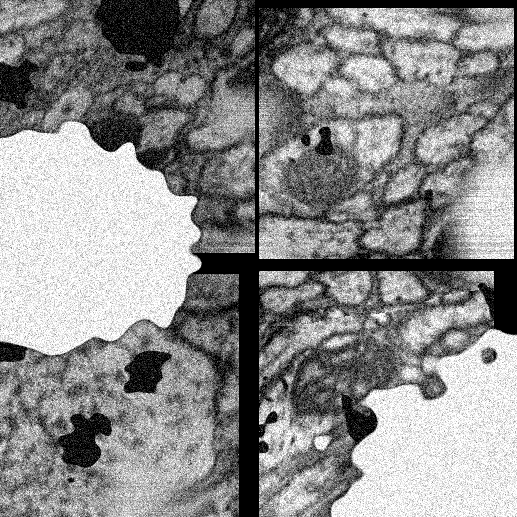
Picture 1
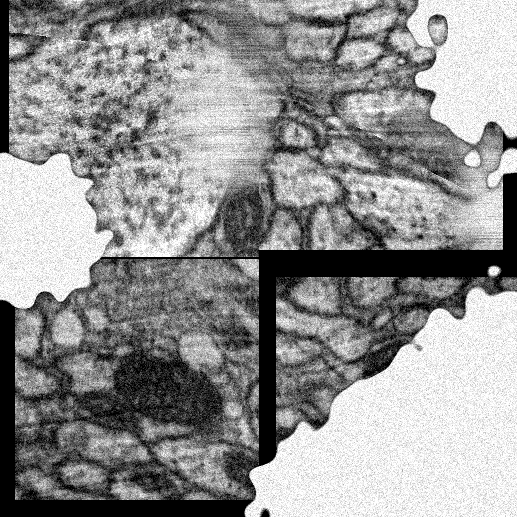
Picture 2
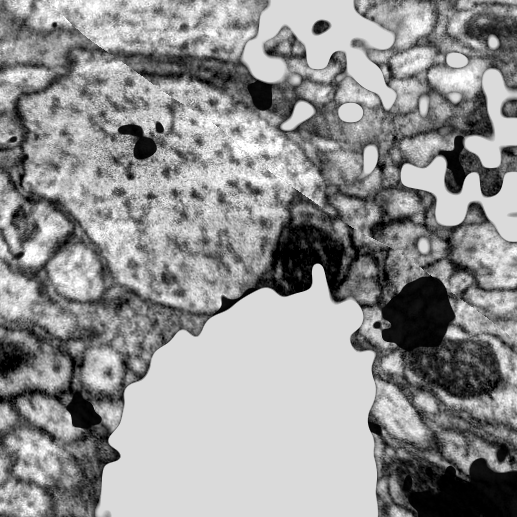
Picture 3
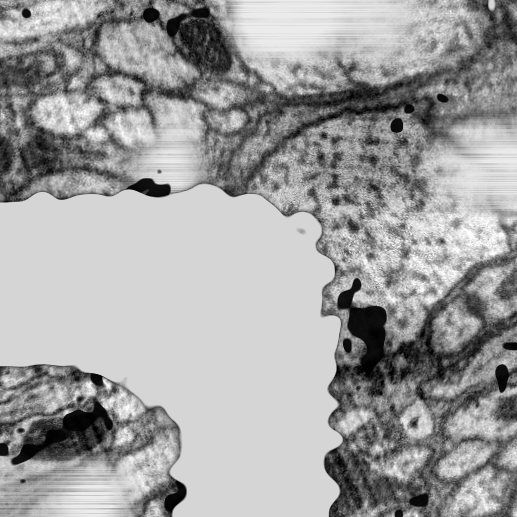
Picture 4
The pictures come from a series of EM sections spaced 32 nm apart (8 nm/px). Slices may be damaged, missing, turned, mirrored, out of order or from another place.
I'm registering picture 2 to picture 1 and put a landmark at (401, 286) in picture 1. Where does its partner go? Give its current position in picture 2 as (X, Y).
(311, 289)

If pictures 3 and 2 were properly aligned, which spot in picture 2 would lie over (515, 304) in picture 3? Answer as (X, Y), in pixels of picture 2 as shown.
(456, 290)

